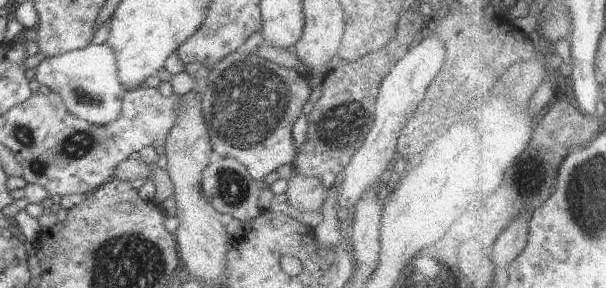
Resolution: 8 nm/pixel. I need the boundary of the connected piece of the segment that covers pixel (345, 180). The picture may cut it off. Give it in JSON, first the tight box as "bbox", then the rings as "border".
{"bbox":[338,35,444,218],"border":[[[424,35],[418,37],[413,47],[408,49],[408,53],[404,54],[398,60],[398,63],[390,69],[390,73],[384,77],[378,97],[375,101],[374,121],[370,131],[366,134],[360,149],[352,156],[352,161],[348,163],[348,167],[344,169],[344,173],[339,178],[340,195],[338,195],[338,207],[343,218],[348,218],[352,213],[354,206],[358,200],[372,185],[377,186],[381,181],[382,173],[386,168],[392,166],[392,157],[396,151],[398,137],[404,129],[404,126],[412,116],[418,105],[424,99],[424,93],[428,89],[428,85],[432,83],[432,79],[436,77],[436,73],[442,67],[444,61],[444,45],[442,41],[436,37],[428,37],[420,43]]]}

